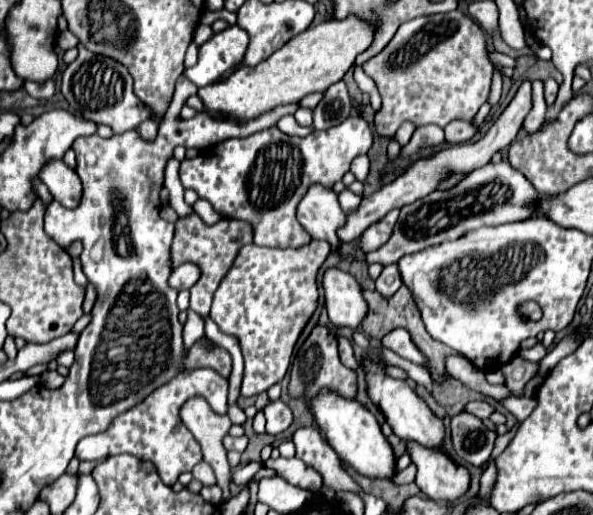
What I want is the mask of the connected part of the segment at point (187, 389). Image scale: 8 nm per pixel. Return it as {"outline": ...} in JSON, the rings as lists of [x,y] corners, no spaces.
{"outline":[[[203,368],[179,374],[179,378],[173,378],[171,382],[167,382],[167,386],[155,390],[155,394],[151,394],[151,398],[145,398],[139,406],[135,406],[135,410],[127,410],[127,414],[121,414],[121,418],[117,418],[115,424],[111,424],[111,430],[107,430],[107,434],[85,436],[77,444],[75,456],[79,460],[105,460],[115,454],[131,454],[135,458],[153,462],[161,480],[167,486],[171,486],[177,482],[179,474],[191,472],[193,466],[203,460],[199,442],[189,434],[187,426],[181,422],[181,406],[187,400],[201,396],[209,402],[215,414],[227,414],[227,394],[229,384],[223,376],[215,374],[215,370]]]}

